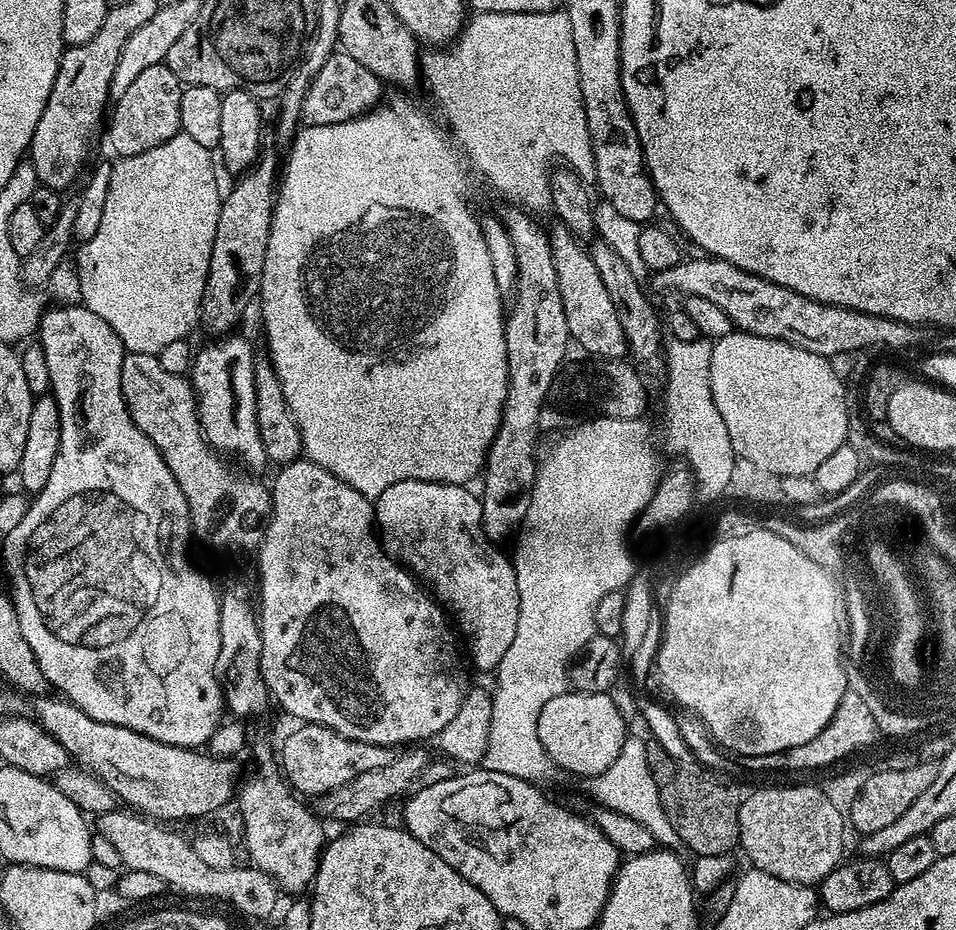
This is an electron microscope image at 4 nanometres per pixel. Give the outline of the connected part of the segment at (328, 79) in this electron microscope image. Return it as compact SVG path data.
M343 50L333 52L322 70L314 74L314 82L310 82L310 90L306 90L306 98L302 102L301 121L307 126L330 126L338 122L350 122L353 116L365 116L369 110L381 103L380 88L382 81L370 74L362 62L350 58Z

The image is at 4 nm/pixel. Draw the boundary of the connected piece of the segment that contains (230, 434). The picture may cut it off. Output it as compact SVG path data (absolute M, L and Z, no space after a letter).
M228 334L216 338L213 344L195 353L190 379L192 391L196 394L196 412L200 416L200 429L208 443L221 454L233 452L235 463L249 473L259 473L263 464L269 463L266 450L262 446L262 434L258 430L256 413L256 387L254 370L257 353L252 353L252 344L244 336Z

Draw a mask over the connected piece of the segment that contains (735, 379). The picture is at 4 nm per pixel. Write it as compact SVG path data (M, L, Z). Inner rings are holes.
M734 330L730 334L726 334L720 340L715 341L712 345L713 358L710 363L710 390L714 398L714 405L718 408L722 419L726 422L727 433L730 434L730 442L733 443L733 450L737 457L754 462L756 466L768 470L772 474L780 477L786 476L812 476L818 470L818 466L822 466L822 462L826 462L826 458L830 458L830 454L834 454L834 450L838 450L841 444L841 437L846 435L846 414L848 413L848 405L850 397L844 393L845 381L834 372L829 357L819 356L818 354L810 354L810 350L802 350L802 346L794 346L790 342L782 342L774 338L762 338L755 336L749 332L741 332Z

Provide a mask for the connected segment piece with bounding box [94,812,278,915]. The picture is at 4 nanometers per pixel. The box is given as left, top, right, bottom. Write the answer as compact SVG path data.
M102 812L95 817L94 828L99 836L106 838L118 849L121 865L127 871L143 870L145 874L158 874L169 889L181 897L185 892L207 893L224 896L236 901L245 912L260 913L277 911L278 889L275 880L255 866L215 868L198 858L193 841L171 832L163 823L149 823L143 815L120 816L116 812Z

